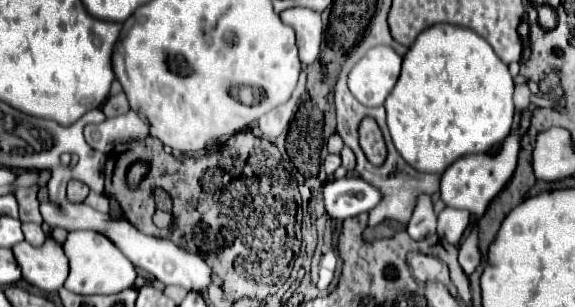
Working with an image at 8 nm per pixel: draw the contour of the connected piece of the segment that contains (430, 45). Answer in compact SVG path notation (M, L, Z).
M434 24L430 28L426 28L410 46L410 50L404 54L402 58L402 72L400 78L394 86L394 90L390 92L390 96L384 102L386 108L386 122L388 122L388 130L392 136L392 142L396 146L396 150L400 152L400 156L416 170L420 172L434 172L434 174L442 174L456 158L460 158L462 154L480 154L480 152L490 152L496 144L500 146L502 140L506 138L506 134L512 128L512 118L514 118L514 102L512 102L512 94L514 94L514 82L512 76L508 72L508 66L496 56L496 52L492 50L492 46L478 36L476 32L472 32L470 28L462 28L462 26L454 26L454 24Z

